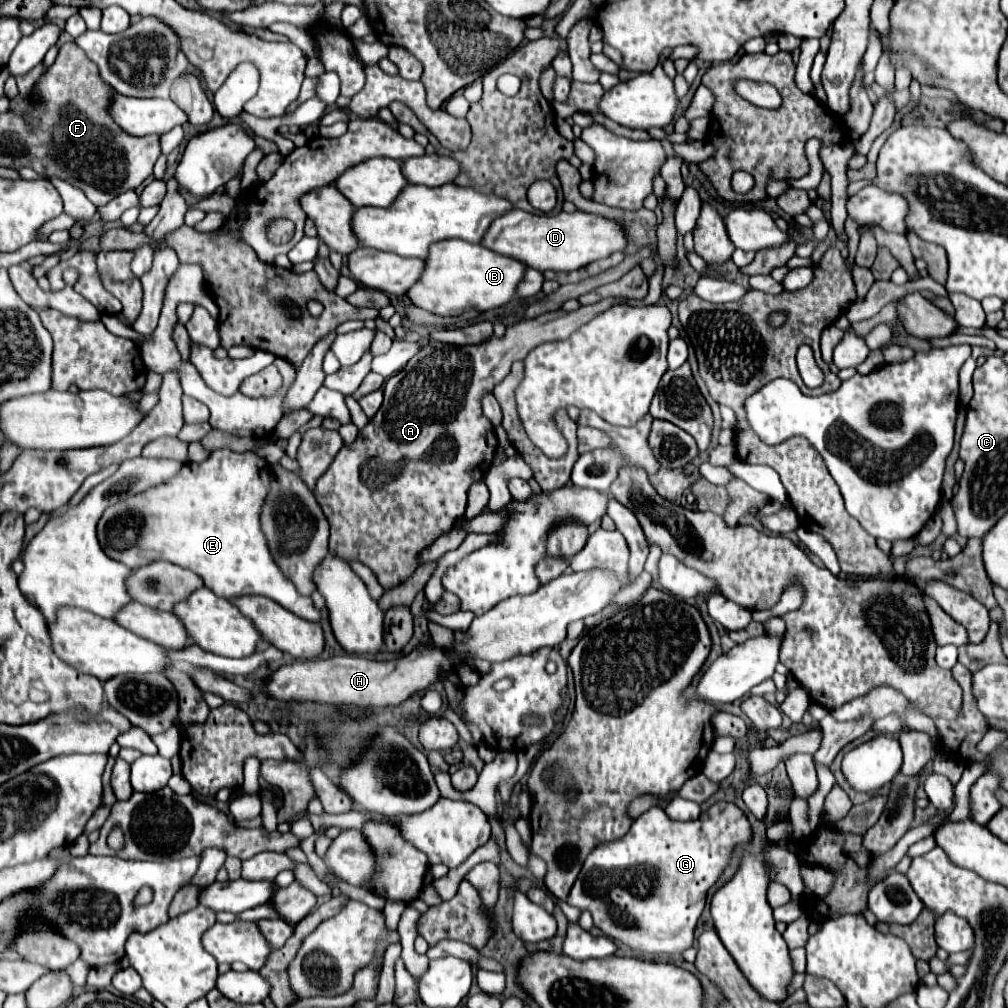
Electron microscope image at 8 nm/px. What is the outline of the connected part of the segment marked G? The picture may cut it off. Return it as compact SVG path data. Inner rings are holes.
M715 803L709 811L701 813L697 821L685 823L669 819L659 807L651 807L633 821L623 839L601 843L595 847L595 851L591 851L575 885L571 887L567 903L581 911L589 911L595 927L599 927L607 937L629 945L631 949L667 955L681 953L693 945L695 925L703 913L707 891L719 879L731 851L747 841L751 841L751 825L745 813L733 803Z

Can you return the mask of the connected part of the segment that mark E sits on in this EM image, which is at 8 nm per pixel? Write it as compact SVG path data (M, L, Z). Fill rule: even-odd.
M223 447L213 451L203 463L183 465L183 469L169 481L107 507L99 519L97 537L103 551L111 559L125 563L129 569L139 569L147 563L163 559L195 571L203 577L205 587L219 597L235 599L243 595L263 595L303 619L319 621L321 611L313 605L311 597L299 595L293 581L283 575L267 547L267 539L261 531L261 511L269 489L269 463L265 459L255 453L235 453Z

